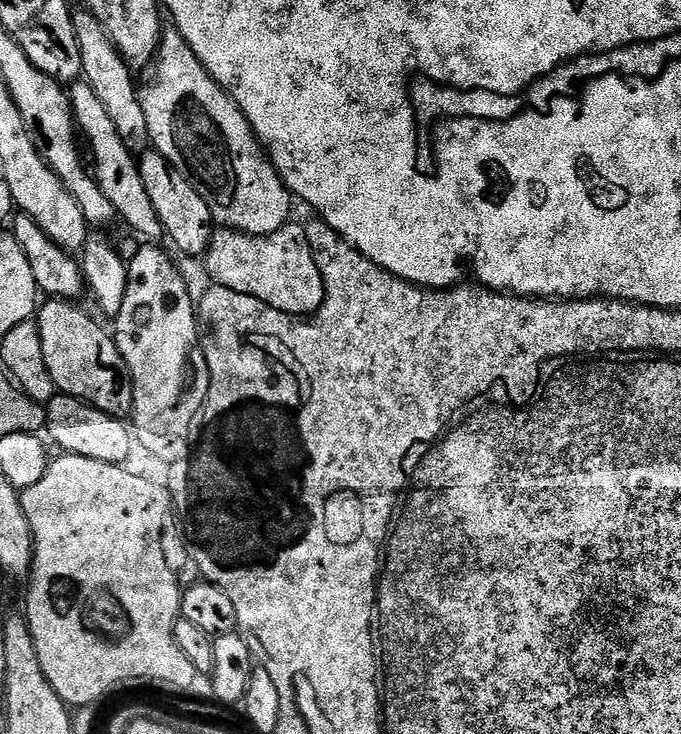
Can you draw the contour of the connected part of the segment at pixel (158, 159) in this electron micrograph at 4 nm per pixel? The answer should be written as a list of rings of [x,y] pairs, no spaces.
[[[145,151],[139,157],[138,163],[146,194],[150,194],[150,202],[162,222],[165,237],[169,241],[172,239],[172,244],[178,251],[185,252],[188,256],[203,257],[212,241],[214,221],[210,206],[202,202],[202,194],[160,152]]]

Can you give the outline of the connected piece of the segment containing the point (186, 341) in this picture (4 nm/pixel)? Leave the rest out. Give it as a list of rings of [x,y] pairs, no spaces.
[[[141,245],[127,261],[127,265],[126,298],[122,298],[122,310],[114,317],[114,339],[132,379],[130,424],[134,429],[135,443],[139,447],[141,444],[156,460],[175,462],[188,453],[194,425],[201,415],[208,394],[208,369],[204,366],[197,370],[196,381],[188,388],[188,364],[195,362],[195,344],[200,340],[200,332],[196,329],[198,304],[194,296],[192,300],[192,292],[183,274],[159,245]]]

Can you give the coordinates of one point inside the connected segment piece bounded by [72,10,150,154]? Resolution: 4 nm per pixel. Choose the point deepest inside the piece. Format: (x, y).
(106, 71)

